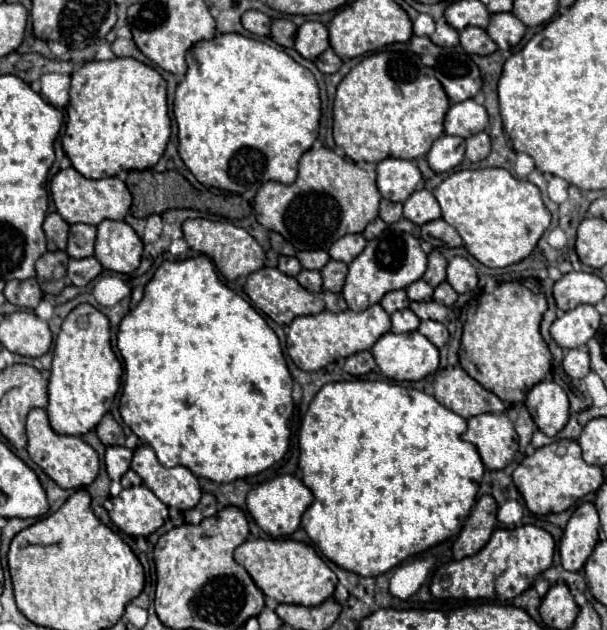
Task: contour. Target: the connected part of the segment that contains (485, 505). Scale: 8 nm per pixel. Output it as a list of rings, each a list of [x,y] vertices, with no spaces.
[[[481,496],[471,516],[467,518],[463,530],[453,542],[455,560],[477,554],[491,538],[495,526],[497,526],[497,502],[493,496]]]

